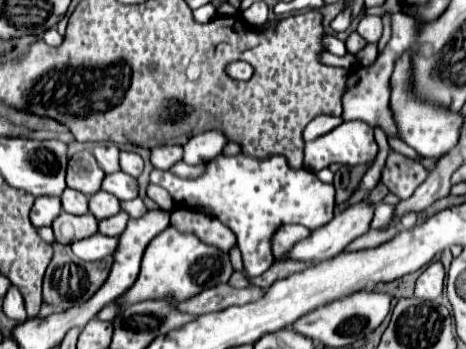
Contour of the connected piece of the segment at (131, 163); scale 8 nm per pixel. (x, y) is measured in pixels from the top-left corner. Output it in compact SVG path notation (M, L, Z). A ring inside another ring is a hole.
M121 152L121 170L133 178L139 178L143 172L143 158L135 152Z

